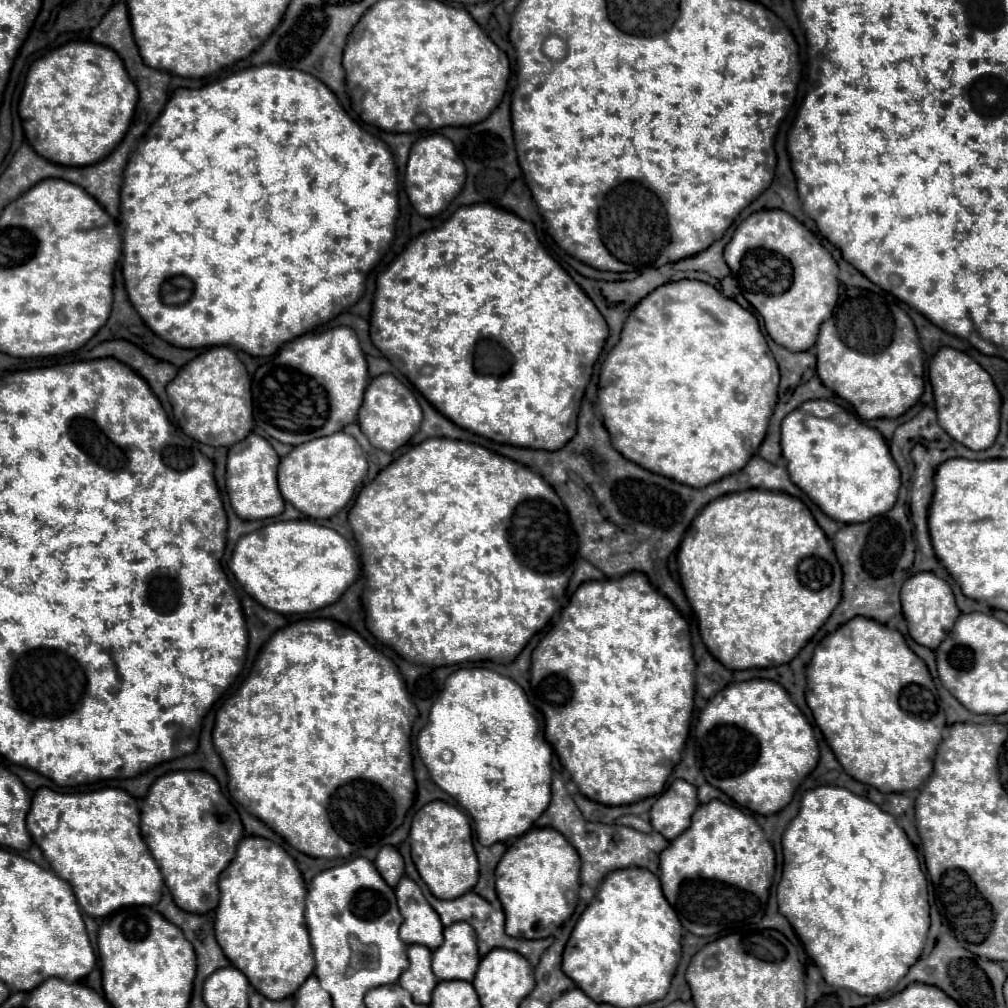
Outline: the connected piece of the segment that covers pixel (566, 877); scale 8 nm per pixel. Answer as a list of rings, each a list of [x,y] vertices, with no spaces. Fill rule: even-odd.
[[[531,829],[501,857],[497,869],[497,895],[505,911],[505,931],[521,939],[545,939],[561,927],[579,901],[579,855],[555,829]]]

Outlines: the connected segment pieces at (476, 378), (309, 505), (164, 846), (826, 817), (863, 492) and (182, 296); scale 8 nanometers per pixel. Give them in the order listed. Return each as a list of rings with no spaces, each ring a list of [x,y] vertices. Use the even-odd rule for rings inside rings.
[[[493,205],[459,207],[441,227],[425,231],[408,243],[403,253],[395,259],[395,263],[377,279],[373,313],[371,313],[371,341],[439,413],[443,413],[449,421],[457,423],[459,427],[475,435],[493,439],[497,443],[557,451],[577,431],[577,413],[581,407],[581,399],[589,383],[589,377],[593,373],[593,365],[609,335],[609,329],[603,315],[597,311],[595,303],[567,275],[567,271],[543,249],[543,245],[535,235],[533,225],[513,213],[499,213],[499,211],[505,209]]]
[[[337,431],[329,437],[319,437],[297,445],[279,463],[279,489],[285,501],[295,505],[303,515],[327,519],[337,515],[355,495],[367,475],[367,459],[355,437]]]
[[[173,771],[159,777],[151,787],[141,805],[141,835],[147,843],[157,867],[163,873],[165,885],[179,909],[187,913],[209,913],[219,903],[219,873],[231,863],[235,857],[235,849],[239,839],[243,837],[243,825],[235,807],[221,793],[217,779],[205,771]]]
[[[817,787],[817,789],[811,789],[803,795],[799,815],[789,823],[789,827],[783,833],[783,877],[781,877],[779,887],[777,887],[777,901],[779,901],[779,913],[789,919],[795,933],[803,941],[807,955],[811,959],[815,959],[815,965],[821,969],[823,979],[833,987],[851,989],[859,995],[877,997],[877,995],[883,995],[885,991],[893,989],[907,975],[907,971],[915,965],[915,961],[919,959],[923,945],[925,945],[927,931],[929,931],[927,877],[921,871],[921,863],[919,863],[915,847],[911,845],[905,831],[897,825],[897,821],[891,813],[881,811],[879,805],[875,805],[873,801],[869,801],[865,797],[851,793],[845,787]]]
[[[811,399],[781,421],[781,449],[791,481],[831,519],[863,523],[887,513],[899,491],[899,469],[883,435],[859,421],[845,407]]]
[[[271,63],[243,69],[201,89],[177,89],[161,117],[141,139],[137,151],[131,153],[123,183],[119,227],[123,233],[123,279],[129,299],[143,321],[161,339],[183,349],[227,345],[255,357],[273,355],[283,343],[313,331],[343,309],[355,305],[363,295],[367,273],[383,257],[387,241],[391,243],[395,235],[397,177],[389,147],[345,113],[333,91],[323,81],[305,71]],[[163,285],[167,285],[165,293],[169,293],[169,303],[163,301]]]

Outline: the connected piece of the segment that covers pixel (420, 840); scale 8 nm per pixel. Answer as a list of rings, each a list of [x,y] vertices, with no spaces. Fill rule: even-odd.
[[[445,801],[427,803],[415,813],[409,837],[411,857],[417,865],[417,871],[435,897],[455,899],[475,887],[479,877],[479,863],[471,841],[469,817],[461,809]]]

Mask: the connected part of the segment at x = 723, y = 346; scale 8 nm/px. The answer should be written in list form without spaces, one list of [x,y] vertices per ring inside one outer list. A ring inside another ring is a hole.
[[[675,281],[675,283],[665,283],[657,287],[653,293],[649,293],[639,305],[631,311],[627,317],[621,339],[619,343],[609,351],[605,363],[601,365],[601,375],[599,375],[599,411],[603,415],[603,423],[611,435],[613,447],[623,453],[629,461],[635,461],[637,465],[643,465],[645,469],[651,469],[653,473],[659,473],[667,479],[679,481],[683,485],[691,485],[695,489],[705,487],[709,483],[715,483],[731,473],[737,473],[745,467],[745,463],[757,453],[765,431],[769,417],[773,413],[773,407],[777,403],[777,387],[779,387],[779,369],[773,359],[773,353],[767,347],[767,341],[759,329],[759,323],[753,313],[743,309],[739,303],[735,303],[729,297],[723,297],[713,285],[703,283],[703,281]]]

